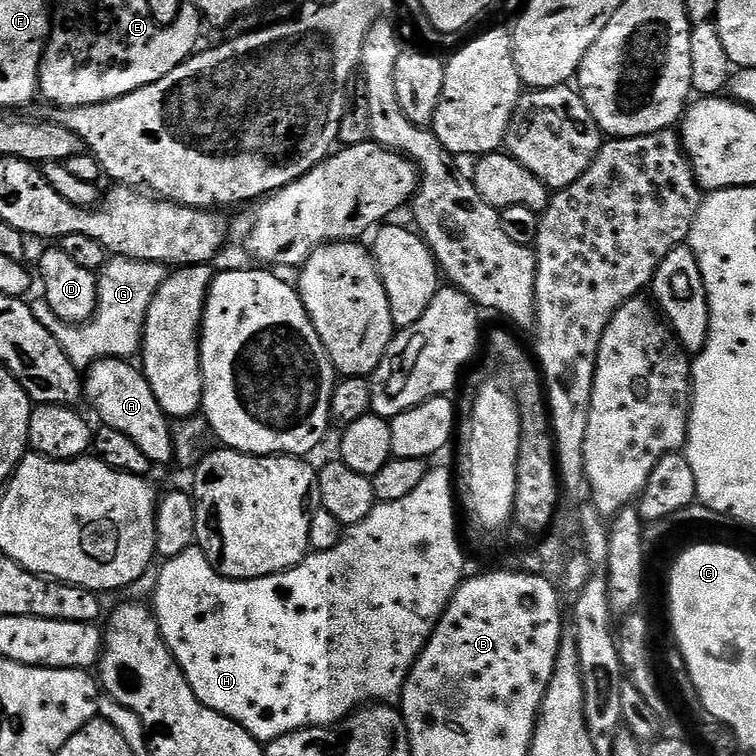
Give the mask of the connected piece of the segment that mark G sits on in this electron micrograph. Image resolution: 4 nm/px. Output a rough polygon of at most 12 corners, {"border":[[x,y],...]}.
{"border":[[112,256],[96,312],[64,324],[43,298],[32,313],[75,368],[141,351],[148,307],[169,269]]}

